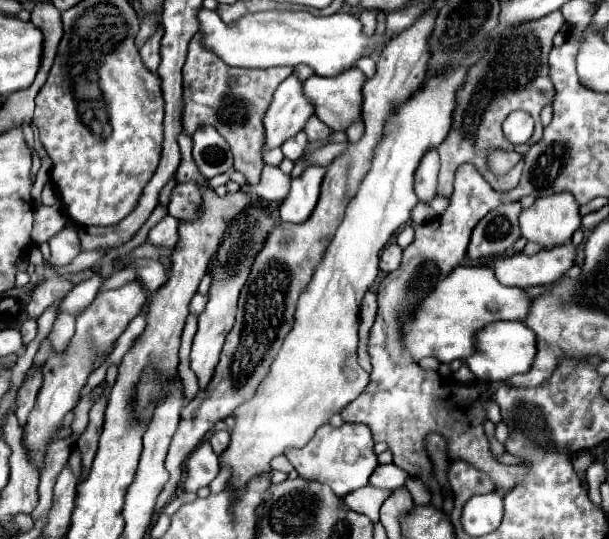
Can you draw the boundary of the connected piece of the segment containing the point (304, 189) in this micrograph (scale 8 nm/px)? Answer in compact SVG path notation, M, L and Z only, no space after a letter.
M309 166L299 178L293 178L291 190L283 204L279 206L279 214L283 222L305 222L311 216L319 200L319 188L325 176L325 166Z

